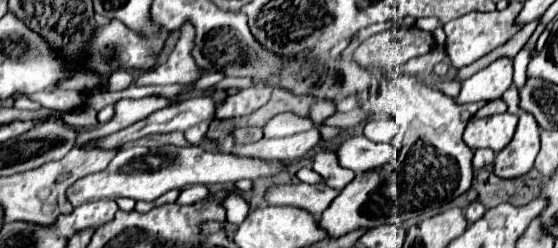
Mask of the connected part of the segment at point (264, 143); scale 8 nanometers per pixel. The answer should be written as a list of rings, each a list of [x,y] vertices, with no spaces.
[[[312,128],[286,138],[274,138],[274,140],[262,138],[248,146],[238,146],[232,140],[232,136],[226,136],[218,140],[218,150],[240,154],[240,156],[262,158],[262,160],[298,160],[304,154],[308,154],[318,142],[320,142],[320,130]]]

